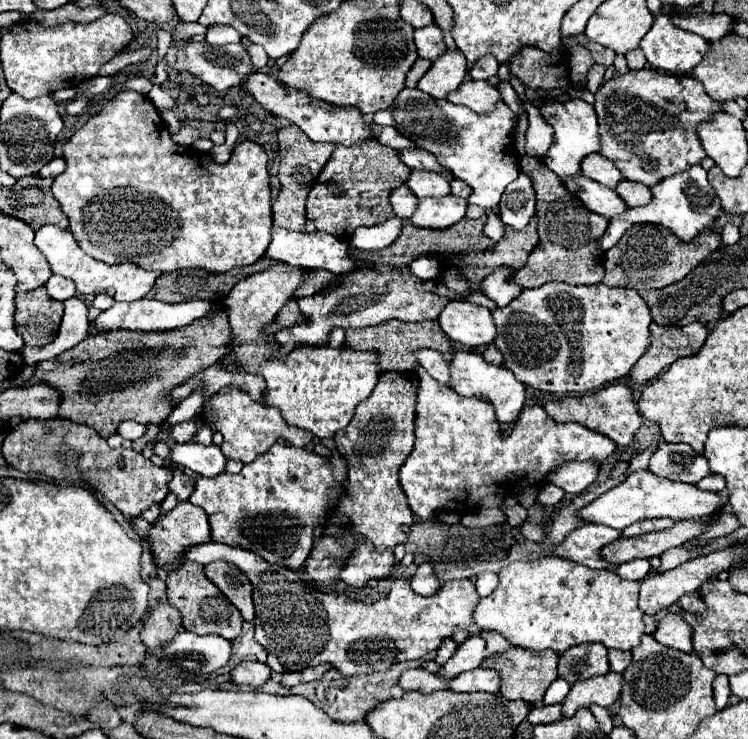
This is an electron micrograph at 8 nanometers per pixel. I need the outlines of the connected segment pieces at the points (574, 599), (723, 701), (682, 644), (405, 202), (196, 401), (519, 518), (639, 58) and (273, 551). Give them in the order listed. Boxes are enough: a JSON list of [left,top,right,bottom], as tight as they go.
[[473,555,645,653],[713,675,731,711],[653,615,693,653],[389,183,417,219],[167,391,203,425],[501,503,527,527],[625,49,647,69],[184,443,347,571]]

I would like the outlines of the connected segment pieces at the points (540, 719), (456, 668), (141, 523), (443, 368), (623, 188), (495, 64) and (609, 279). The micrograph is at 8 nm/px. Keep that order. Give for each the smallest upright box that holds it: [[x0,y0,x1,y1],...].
[[527,703,563,723],[439,635,487,677],[131,517,151,541],[415,351,449,387],[615,179,653,207],[469,55,499,79],[603,225,721,289]]

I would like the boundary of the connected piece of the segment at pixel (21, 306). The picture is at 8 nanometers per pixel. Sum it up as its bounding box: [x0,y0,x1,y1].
[15,287,63,347]

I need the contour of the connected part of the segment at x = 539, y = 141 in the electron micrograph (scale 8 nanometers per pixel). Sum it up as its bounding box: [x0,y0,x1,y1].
[525,100,553,159]

